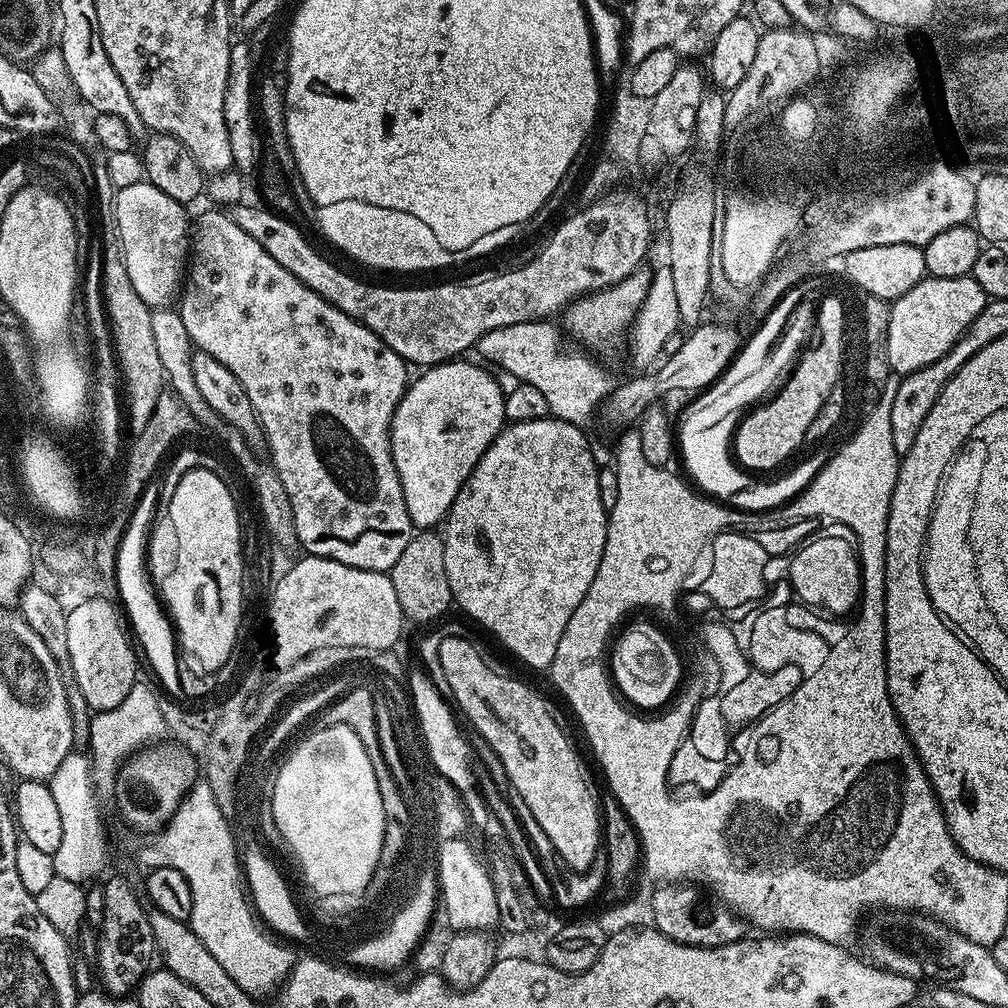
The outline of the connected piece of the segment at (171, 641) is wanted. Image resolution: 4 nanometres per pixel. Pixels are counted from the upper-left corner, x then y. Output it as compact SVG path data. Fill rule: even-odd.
M148 496L148 500L144 500L144 504L137 502L135 511L128 523L128 528L125 530L117 558L118 596L124 599L122 608L130 621L130 628L134 636L134 631L136 631L137 637L135 636L135 639L138 641L138 648L142 653L143 659L144 656L148 659L148 664L152 667L153 674L160 679L161 686L168 691L165 693L176 694L180 691L179 666L181 661L176 658L178 640L174 635L174 625L166 615L165 609L162 607L161 601L150 583L149 573L147 572L140 576L140 532L150 532L150 528L144 524L144 520L150 520L148 519L148 508L156 508L152 504L152 496ZM130 619L132 619L132 624ZM138 639L140 639L140 644Z

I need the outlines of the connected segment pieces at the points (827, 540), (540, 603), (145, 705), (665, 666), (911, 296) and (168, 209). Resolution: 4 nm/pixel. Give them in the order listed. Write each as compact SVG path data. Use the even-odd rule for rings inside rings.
M826 513L826 524L818 524L818 534L812 528L804 536L800 536L800 556L796 558L792 568L800 594L812 602L835 602L839 612L848 612L850 618L858 619L863 604L860 594L863 587L862 547L862 540L858 538L858 534L854 534L854 530L850 530L846 522Z
M555 418L509 423L494 438L486 454L482 454L478 466L474 466L462 490L458 490L458 498L454 498L442 524L446 578L450 582L455 607L460 607L470 619L477 620L486 631L493 632L522 663L529 664L532 668L551 669L554 654L558 650L558 641L566 630L566 622L570 622L570 614L578 610L578 602L586 598L586 590L590 590L590 582L594 582L594 574L598 574L598 562L602 562L602 550L606 546L609 509L602 506L602 494L598 494L600 468L587 438L584 437L584 431L581 425Z
M138 682L132 687L130 694L126 694L126 698L122 698L122 702L118 702L118 706L114 710L97 712L91 717L86 748L88 752L92 751L92 760L96 763L98 771L115 773L132 753L149 747L163 737L160 735L165 734L166 727L159 704L158 696L155 696L144 685L144 682Z
M640 622L632 625L628 631L622 633L617 642L615 639L610 652L610 674L617 691L626 700L628 698L632 703L636 704L637 706L634 706L639 709L656 710L667 705L671 701L671 698L677 693L684 678L684 666L682 670L680 656L666 635L654 625Z
M970 274L958 278L925 275L918 286L910 286L902 298L891 301L887 315L888 341L884 344L889 369L902 377L938 362L938 358L958 342L966 326L982 314L982 306L986 306L989 299Z
M147 180L117 189L115 193L115 228L124 251L126 274L130 274L138 298L142 298L150 309L169 307L181 291L190 260L192 232L190 216L188 220L186 212L185 205Z

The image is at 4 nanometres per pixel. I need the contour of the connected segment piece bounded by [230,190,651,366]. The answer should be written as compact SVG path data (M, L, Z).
M613 190L607 195L598 200L584 206L581 212L573 214L569 220L564 220L556 228L556 233L548 240L548 245L545 243L541 247L539 254L528 265L522 265L518 269L500 270L497 271L497 276L488 276L485 280L476 280L473 284L432 284L429 288L375 288L372 284L367 284L364 280L359 280L356 276L351 276L348 272L343 272L336 264L331 264L306 237L300 233L301 229L293 224L291 220L287 220L285 216L281 216L279 212L272 211L267 206L261 206L259 203L248 204L249 202L241 202L233 204L230 208L230 215L235 224L242 226L242 230L246 230L246 234L250 234L250 238L254 238L254 242L258 242L258 246L262 246L262 250L266 250L266 254L270 254L270 258L274 258L274 262L278 262L278 266L283 266L286 270L290 270L290 274L294 274L294 278L298 278L298 282L302 282L306 286L310 286L310 290L314 290L314 294L318 294L322 298L326 298L326 302L330 302L338 310L342 310L342 314L346 314L350 318L354 318L358 322L362 322L370 330L374 330L374 334L378 334L378 338L382 338L382 342L386 342L386 346L390 346L390 350L394 350L394 354L398 354L409 365L424 364L420 366L431 366L433 364L442 364L450 360L454 360L465 355L464 352L475 349L482 337L490 334L490 330L498 330L502 326L514 326L522 322L530 322L531 320L548 320L552 315L563 313L569 304L580 299L581 296L587 296L589 292L601 292L603 288L608 288L612 284L622 282L627 276L637 271L641 267L640 264L644 260L644 255L650 251L650 221L647 218L647 206L645 197L640 197L636 192L624 192L625 190Z

